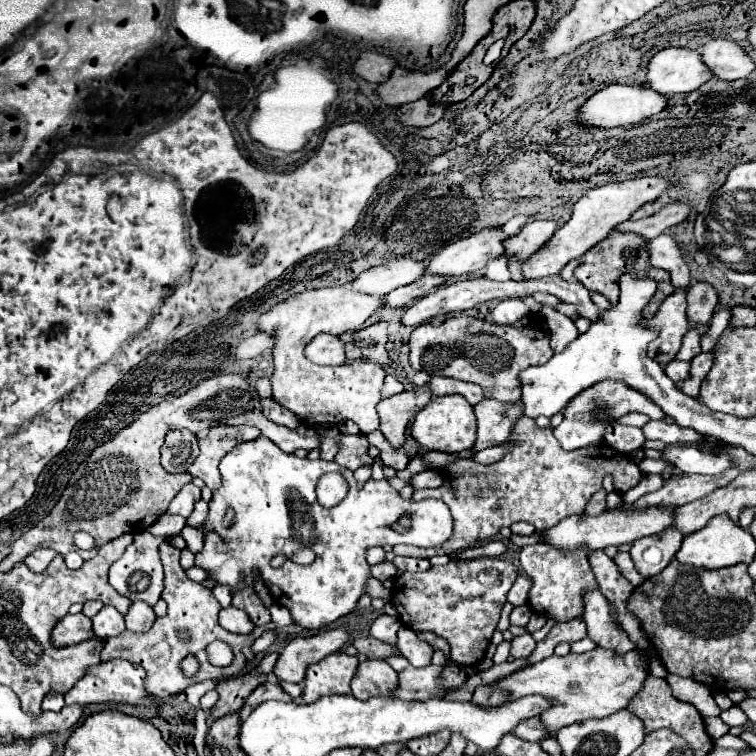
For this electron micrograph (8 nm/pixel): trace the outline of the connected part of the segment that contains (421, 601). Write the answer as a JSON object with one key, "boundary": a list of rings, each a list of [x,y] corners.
{"boundary":[[[476,557],[476,559],[452,559],[444,567],[430,567],[422,573],[402,573],[394,579],[390,601],[398,609],[400,621],[416,631],[432,631],[444,637],[450,645],[450,661],[460,667],[474,667],[482,661],[486,647],[490,645],[492,633],[496,631],[500,611],[506,603],[506,595],[518,577],[518,567],[506,559]]]}

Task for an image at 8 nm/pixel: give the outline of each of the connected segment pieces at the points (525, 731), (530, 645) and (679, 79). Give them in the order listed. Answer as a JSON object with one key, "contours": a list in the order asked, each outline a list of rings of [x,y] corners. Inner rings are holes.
{"contours":[[[[532,717],[532,719],[526,719],[522,721],[514,731],[512,735],[520,737],[520,739],[526,739],[526,741],[542,741],[546,737],[550,737],[552,733],[548,733],[542,725],[542,721],[538,717]]],[[[524,633],[524,635],[512,639],[510,655],[512,655],[514,659],[526,659],[526,657],[534,651],[534,647],[536,647],[536,641],[532,639],[532,635],[530,635],[530,633]]],[[[668,47],[652,57],[646,79],[646,87],[670,97],[698,89],[712,79],[712,71],[700,61],[698,51]]]]}

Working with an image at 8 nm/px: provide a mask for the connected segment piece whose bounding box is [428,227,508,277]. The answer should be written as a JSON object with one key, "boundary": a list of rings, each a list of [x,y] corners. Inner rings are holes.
{"boundary":[[[488,227],[470,237],[462,237],[446,245],[428,263],[428,273],[446,273],[458,277],[464,273],[480,271],[490,259],[504,255],[504,241],[508,235],[500,227]]]}

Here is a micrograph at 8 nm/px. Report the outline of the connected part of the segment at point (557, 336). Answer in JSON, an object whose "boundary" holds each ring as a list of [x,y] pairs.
{"boundary":[[[546,305],[540,313],[546,317],[546,323],[550,327],[550,347],[554,353],[558,353],[558,349],[566,349],[566,345],[570,345],[580,335],[574,327],[574,321],[558,313],[554,307]]]}

